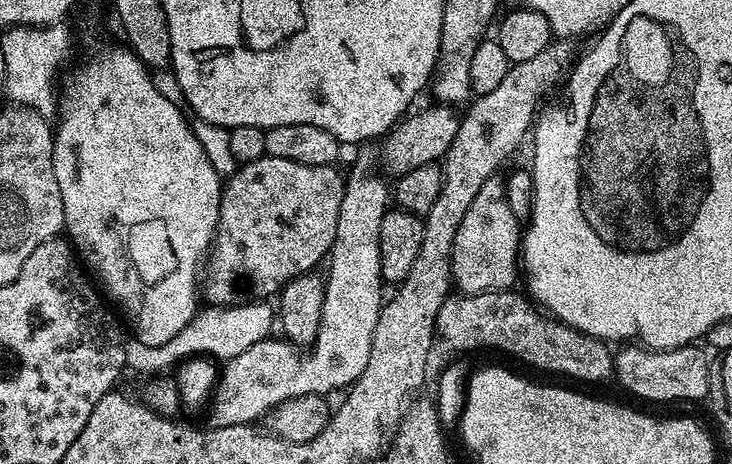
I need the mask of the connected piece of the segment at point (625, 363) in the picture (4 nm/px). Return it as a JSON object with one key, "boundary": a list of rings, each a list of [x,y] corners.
{"boundary":[[[690,343],[665,352],[643,346],[621,347],[624,349],[617,351],[614,356],[614,380],[640,400],[657,400],[664,404],[667,400],[705,399],[712,381],[712,364],[708,360],[709,353],[703,347],[696,347],[700,346]]]}

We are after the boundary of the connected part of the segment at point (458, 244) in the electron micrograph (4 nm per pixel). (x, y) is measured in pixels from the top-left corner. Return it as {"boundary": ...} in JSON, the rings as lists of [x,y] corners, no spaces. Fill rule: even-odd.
{"boundary":[[[493,178],[478,190],[462,226],[454,234],[452,279],[461,293],[473,296],[479,292],[502,292],[518,280],[518,261],[522,256],[522,224],[504,197],[504,180]]]}

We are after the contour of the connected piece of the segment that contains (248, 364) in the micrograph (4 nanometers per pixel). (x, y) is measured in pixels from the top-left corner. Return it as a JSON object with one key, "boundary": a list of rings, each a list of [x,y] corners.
{"boundary":[[[364,156],[353,166],[352,173],[347,173],[342,206],[338,210],[338,230],[332,243],[332,250],[326,257],[328,274],[326,273],[324,280],[325,301],[322,302],[321,325],[318,326],[316,340],[307,350],[301,351],[287,339],[269,338],[262,342],[254,342],[250,350],[242,350],[242,354],[227,361],[219,373],[219,379],[208,405],[210,414],[207,421],[211,427],[255,423],[260,416],[265,417],[288,399],[302,398],[308,394],[326,396],[329,395],[328,392],[351,387],[361,376],[370,358],[370,342],[374,338],[374,326],[378,326],[378,314],[382,307],[380,227],[382,218],[390,207],[390,184],[387,184],[389,181],[379,171],[377,172],[372,169],[371,158]]]}

